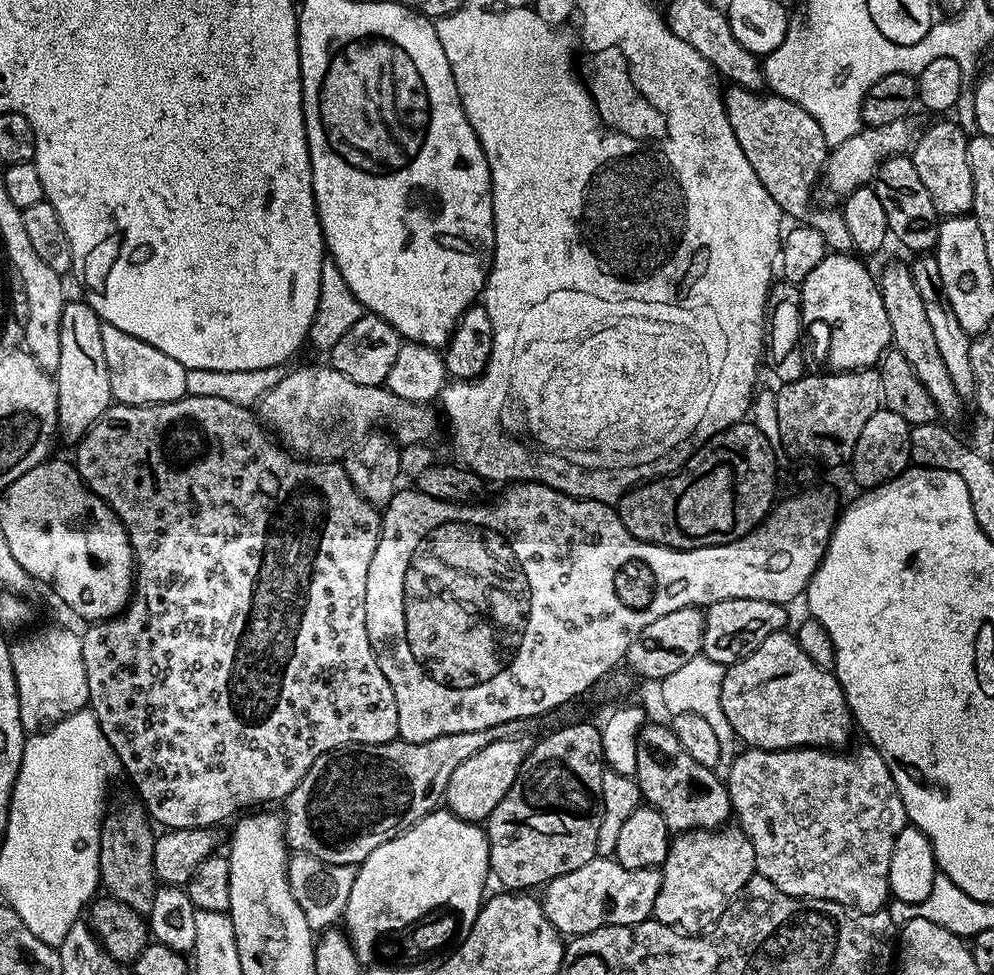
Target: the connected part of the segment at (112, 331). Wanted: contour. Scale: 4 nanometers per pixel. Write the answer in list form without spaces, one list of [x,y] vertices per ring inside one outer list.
[[[96,320],[98,352],[102,354],[102,370],[106,370],[106,386],[113,405],[122,408],[137,408],[151,404],[169,404],[185,395],[185,365],[162,354],[154,346],[126,334],[114,322]]]

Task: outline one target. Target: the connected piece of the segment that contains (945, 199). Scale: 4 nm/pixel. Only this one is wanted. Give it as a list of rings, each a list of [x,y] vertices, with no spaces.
[[[949,122],[936,127],[925,137],[924,143],[916,151],[914,163],[918,174],[922,174],[922,182],[930,193],[930,199],[934,201],[934,207],[945,222],[959,222],[967,220],[976,211],[976,179],[974,178],[974,166],[970,166],[970,150],[972,140],[955,122]]]

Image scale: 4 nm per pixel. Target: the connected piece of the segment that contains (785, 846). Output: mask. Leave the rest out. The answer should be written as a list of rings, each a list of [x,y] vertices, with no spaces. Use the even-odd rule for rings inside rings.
[[[749,747],[748,752],[744,752],[736,760],[736,765],[732,768],[732,784],[730,780],[730,792],[736,795],[736,800],[739,811],[742,813],[742,819],[746,825],[747,831],[750,833],[750,839],[754,845],[754,860],[757,865],[768,875],[772,876],[778,882],[782,882],[784,885],[790,888],[801,888],[807,892],[821,892],[827,896],[836,896],[839,900],[845,900],[851,904],[857,904],[860,908],[878,908],[881,907],[888,899],[888,889],[890,887],[890,881],[892,880],[892,871],[890,870],[890,858],[894,856],[894,842],[898,838],[898,830],[902,830],[906,826],[906,817],[904,814],[904,807],[902,806],[902,798],[898,794],[898,786],[894,786],[894,778],[888,773],[887,768],[883,763],[875,762],[869,768],[851,768],[844,760],[839,760],[836,754],[833,754],[828,750],[781,750],[778,748],[754,748]]]

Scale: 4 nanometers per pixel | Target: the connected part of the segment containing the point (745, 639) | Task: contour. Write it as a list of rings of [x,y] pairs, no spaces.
[[[727,596],[701,604],[694,622],[695,651],[702,658],[710,658],[719,664],[731,662],[755,646],[777,624],[776,612],[777,605],[753,596]]]

